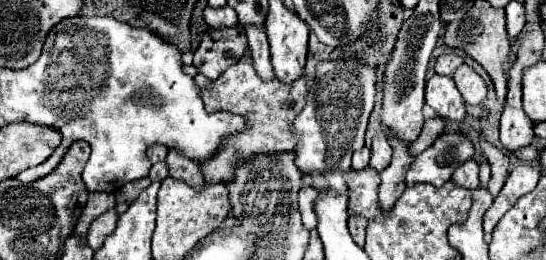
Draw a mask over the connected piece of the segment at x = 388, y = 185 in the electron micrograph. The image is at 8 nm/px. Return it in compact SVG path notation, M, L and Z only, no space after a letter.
M392 133L388 135L390 145L394 149L392 155L392 163L380 171L380 191L378 191L378 203L380 209L386 213L394 207L394 203L398 201L398 197L404 193L406 183L404 183L404 175L406 175L406 167L410 167L410 159L412 155L408 153L408 141L400 141L398 137L394 137Z

